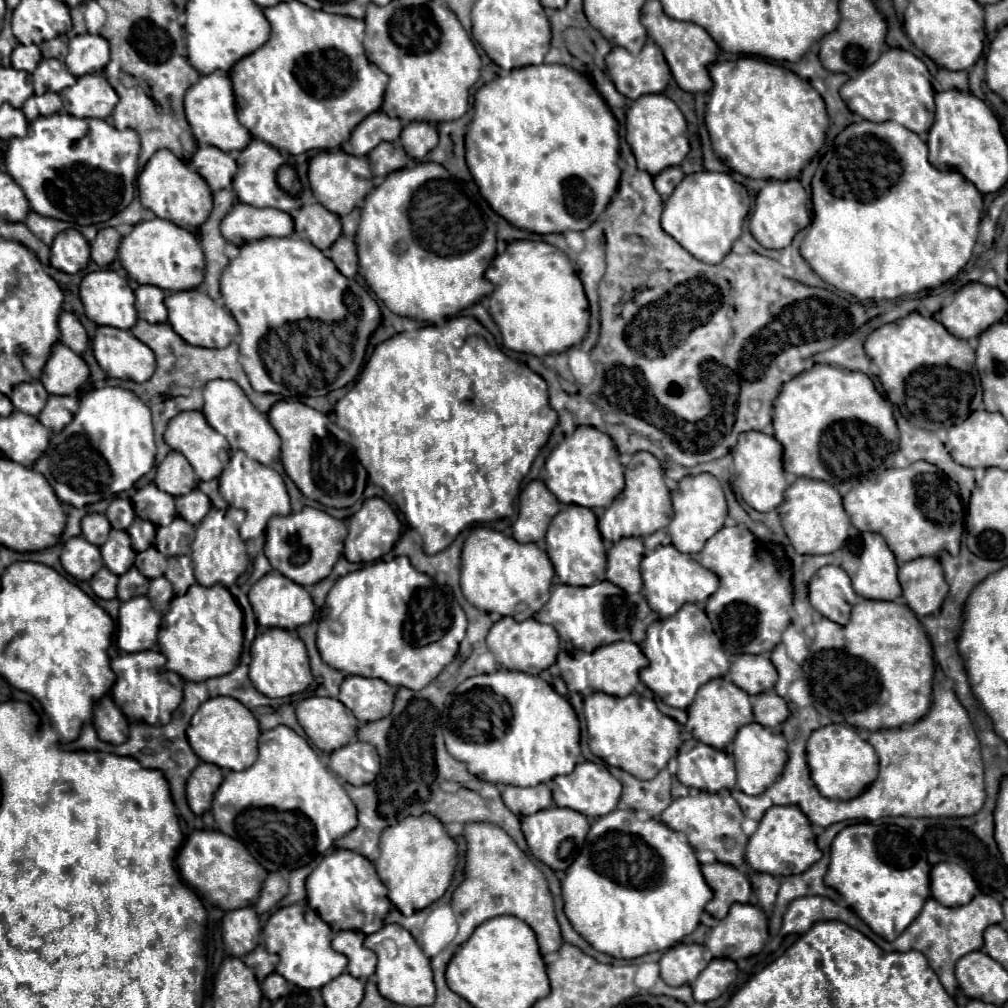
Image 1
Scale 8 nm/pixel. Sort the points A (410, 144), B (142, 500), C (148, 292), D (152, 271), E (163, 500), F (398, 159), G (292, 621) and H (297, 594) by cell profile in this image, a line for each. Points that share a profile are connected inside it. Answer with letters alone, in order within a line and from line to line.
A
B E
C
D
F
G H

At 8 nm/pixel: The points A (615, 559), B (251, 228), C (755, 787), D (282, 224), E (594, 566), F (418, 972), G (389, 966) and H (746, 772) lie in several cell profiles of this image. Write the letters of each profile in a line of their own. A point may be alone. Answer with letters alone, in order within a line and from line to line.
A
B D
C H
E
F G

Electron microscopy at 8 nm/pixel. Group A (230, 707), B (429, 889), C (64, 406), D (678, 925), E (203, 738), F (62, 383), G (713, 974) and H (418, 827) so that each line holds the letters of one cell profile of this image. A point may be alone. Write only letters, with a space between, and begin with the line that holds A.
A E
B H
C
D
F
G

